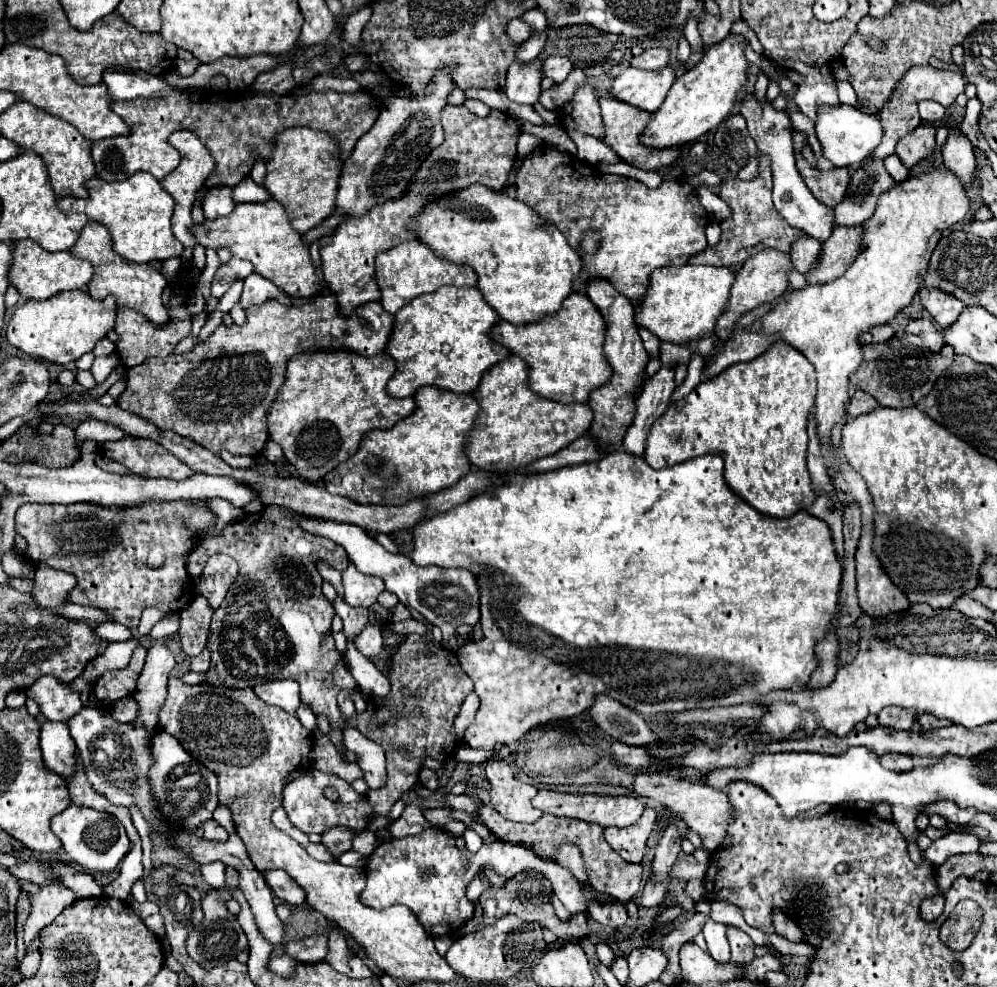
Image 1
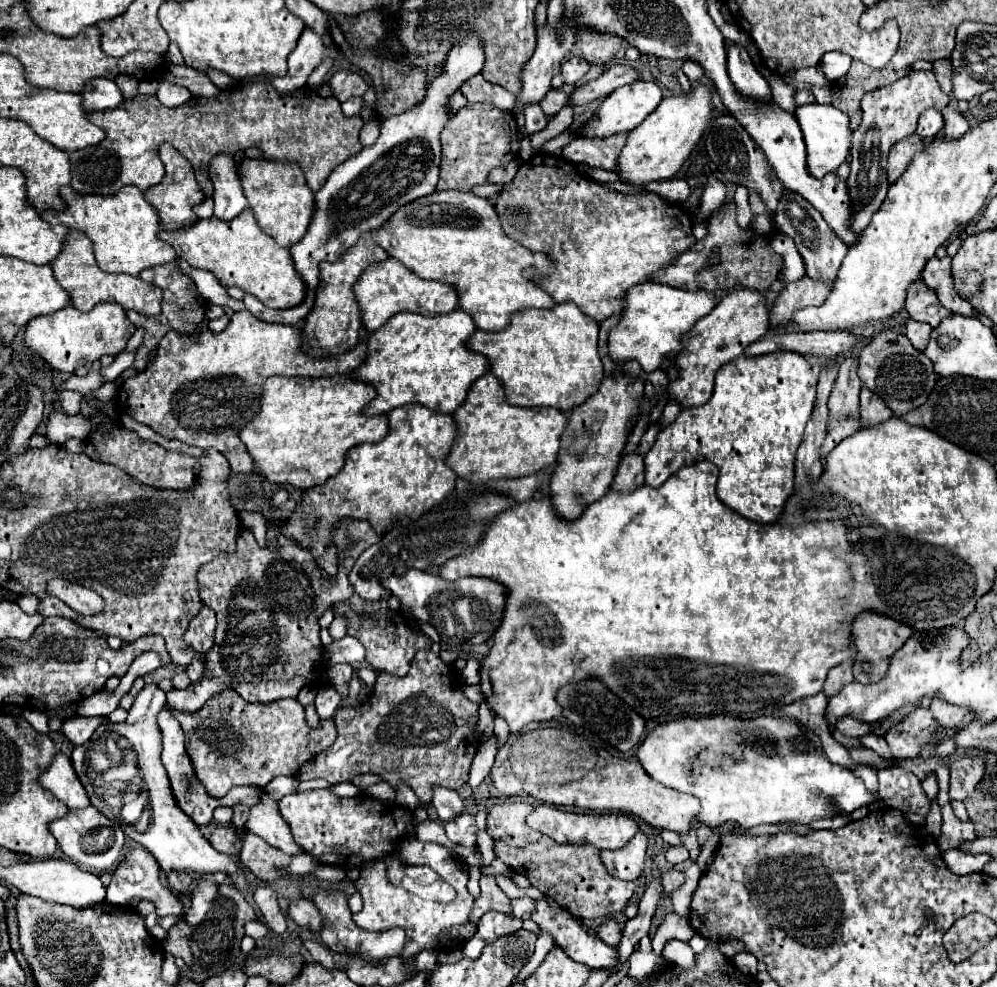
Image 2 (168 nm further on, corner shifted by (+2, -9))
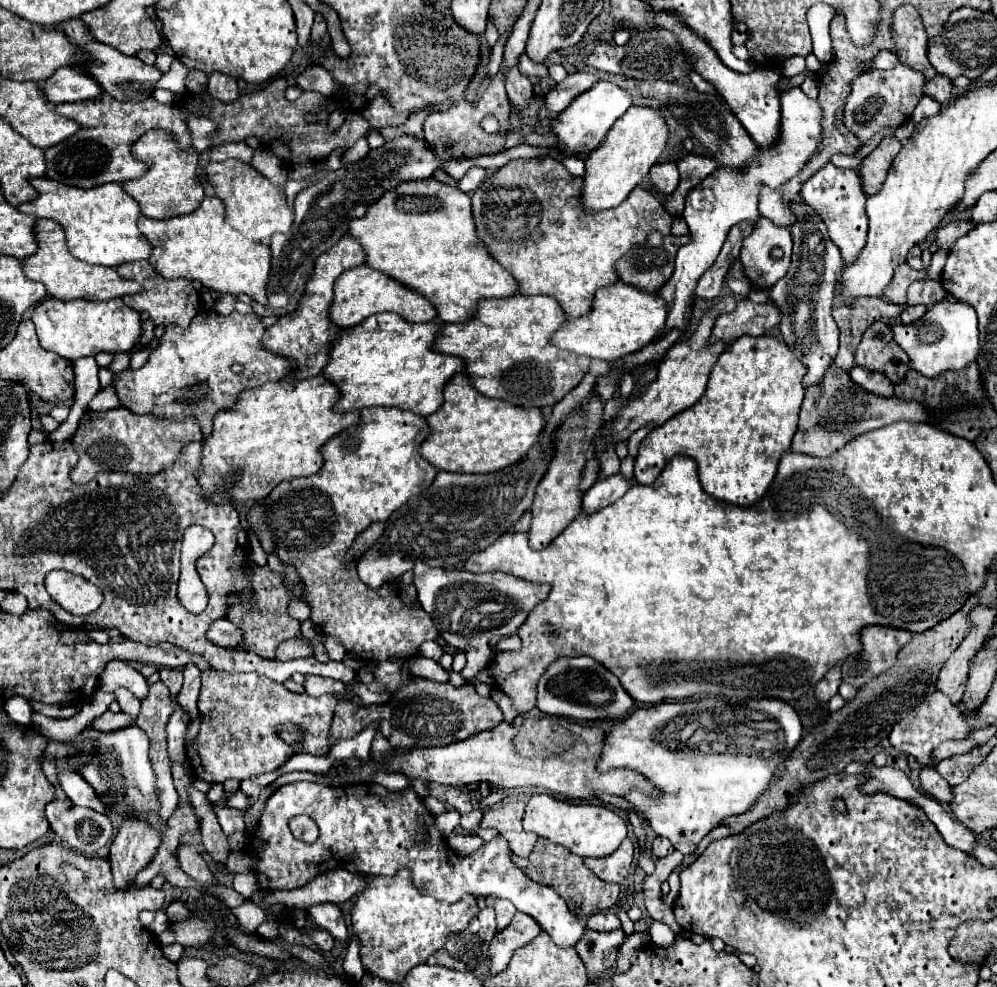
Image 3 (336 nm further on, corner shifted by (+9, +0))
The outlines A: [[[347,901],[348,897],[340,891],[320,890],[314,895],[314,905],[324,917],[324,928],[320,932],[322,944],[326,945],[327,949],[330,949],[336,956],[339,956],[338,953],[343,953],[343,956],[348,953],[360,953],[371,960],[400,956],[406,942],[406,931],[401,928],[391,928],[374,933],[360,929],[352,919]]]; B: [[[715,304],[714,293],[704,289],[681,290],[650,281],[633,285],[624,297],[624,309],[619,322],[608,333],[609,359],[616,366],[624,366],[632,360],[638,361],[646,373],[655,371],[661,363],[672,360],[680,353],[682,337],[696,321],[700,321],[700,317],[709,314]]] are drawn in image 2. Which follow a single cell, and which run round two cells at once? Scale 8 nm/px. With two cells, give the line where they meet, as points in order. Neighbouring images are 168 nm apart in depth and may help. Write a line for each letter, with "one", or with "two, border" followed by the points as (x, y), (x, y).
A: one
B: one

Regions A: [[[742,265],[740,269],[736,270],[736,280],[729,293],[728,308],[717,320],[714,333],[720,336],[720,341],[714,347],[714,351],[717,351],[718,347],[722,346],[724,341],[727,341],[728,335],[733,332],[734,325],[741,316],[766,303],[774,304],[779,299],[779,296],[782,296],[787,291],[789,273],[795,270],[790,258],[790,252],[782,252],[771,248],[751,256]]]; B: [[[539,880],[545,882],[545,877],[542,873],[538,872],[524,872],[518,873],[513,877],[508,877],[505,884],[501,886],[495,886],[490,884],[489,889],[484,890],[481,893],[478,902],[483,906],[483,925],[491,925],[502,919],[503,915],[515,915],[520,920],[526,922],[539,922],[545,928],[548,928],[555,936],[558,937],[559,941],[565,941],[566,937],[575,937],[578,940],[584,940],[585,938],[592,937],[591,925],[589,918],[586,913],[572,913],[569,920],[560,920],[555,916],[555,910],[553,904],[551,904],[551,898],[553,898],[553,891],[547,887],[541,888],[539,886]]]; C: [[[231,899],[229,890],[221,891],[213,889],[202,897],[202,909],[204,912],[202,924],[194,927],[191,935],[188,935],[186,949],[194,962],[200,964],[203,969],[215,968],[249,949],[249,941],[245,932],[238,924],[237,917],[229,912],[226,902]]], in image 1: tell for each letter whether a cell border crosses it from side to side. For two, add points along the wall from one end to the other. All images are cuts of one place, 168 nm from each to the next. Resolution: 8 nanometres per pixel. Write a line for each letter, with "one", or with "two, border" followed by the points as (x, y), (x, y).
A: one
B: one
C: one

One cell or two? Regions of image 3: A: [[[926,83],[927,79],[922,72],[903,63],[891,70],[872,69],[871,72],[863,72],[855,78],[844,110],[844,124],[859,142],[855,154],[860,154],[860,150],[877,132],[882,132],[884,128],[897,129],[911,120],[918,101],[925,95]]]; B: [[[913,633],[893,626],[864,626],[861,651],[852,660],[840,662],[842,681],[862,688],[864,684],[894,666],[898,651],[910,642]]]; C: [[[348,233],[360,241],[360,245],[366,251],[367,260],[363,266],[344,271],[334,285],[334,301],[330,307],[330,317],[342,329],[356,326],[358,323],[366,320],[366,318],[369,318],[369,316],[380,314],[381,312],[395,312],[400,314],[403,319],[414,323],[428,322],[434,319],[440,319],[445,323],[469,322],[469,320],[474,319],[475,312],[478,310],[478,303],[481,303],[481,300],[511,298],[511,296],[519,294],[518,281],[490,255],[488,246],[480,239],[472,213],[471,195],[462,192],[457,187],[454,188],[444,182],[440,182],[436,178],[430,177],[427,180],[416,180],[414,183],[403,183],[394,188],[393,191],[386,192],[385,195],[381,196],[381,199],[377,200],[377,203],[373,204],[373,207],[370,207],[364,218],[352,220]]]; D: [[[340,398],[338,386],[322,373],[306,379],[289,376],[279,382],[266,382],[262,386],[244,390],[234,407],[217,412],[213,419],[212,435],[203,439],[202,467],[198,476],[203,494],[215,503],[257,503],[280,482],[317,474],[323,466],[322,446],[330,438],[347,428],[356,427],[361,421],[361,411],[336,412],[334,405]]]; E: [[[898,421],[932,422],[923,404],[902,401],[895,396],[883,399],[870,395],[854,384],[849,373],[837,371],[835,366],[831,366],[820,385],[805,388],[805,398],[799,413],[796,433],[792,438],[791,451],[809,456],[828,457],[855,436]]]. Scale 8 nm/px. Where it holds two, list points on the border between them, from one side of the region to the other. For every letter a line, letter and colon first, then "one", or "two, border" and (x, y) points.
A: one
B: one
C: two, border (365, 263), (387, 273), (407, 287), (421, 293), (434, 305), (437, 318)
D: one
E: one

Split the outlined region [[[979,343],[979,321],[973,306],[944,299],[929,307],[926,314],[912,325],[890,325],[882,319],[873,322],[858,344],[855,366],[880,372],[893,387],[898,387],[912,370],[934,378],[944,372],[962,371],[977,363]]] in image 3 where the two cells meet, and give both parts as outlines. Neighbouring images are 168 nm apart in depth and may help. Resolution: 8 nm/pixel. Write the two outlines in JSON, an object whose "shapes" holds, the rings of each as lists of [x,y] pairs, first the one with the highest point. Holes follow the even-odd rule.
{"shapes":[[[[944,299],[926,311],[920,320],[912,325],[891,325],[893,338],[910,358],[913,371],[928,378],[934,378],[948,371],[962,371],[977,363],[980,351],[979,321],[973,306],[952,303]]],[[[876,321],[864,332],[854,355],[855,366],[880,372],[893,387],[911,373],[910,358],[893,338],[887,321]]]]}

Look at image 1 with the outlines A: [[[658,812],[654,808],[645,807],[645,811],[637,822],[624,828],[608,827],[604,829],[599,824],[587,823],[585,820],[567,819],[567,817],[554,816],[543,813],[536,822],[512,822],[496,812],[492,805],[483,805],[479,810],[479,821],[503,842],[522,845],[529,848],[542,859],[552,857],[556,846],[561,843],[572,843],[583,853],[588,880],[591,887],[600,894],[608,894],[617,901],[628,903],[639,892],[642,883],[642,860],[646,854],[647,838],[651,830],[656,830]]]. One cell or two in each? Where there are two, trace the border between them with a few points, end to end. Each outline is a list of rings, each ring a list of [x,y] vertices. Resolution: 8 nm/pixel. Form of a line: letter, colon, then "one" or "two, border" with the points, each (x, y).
A: two, border (604, 829), (604, 839), (624, 859), (628, 862), (642, 863)

